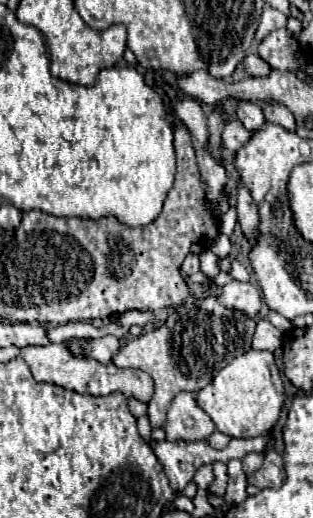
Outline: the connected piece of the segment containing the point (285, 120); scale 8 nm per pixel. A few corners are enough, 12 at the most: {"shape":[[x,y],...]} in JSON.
{"shape":[[265,103],[269,123],[295,131],[295,119],[285,105]]}

